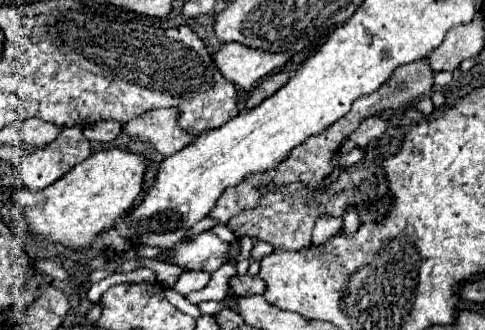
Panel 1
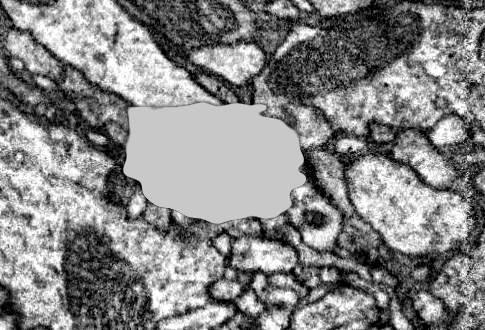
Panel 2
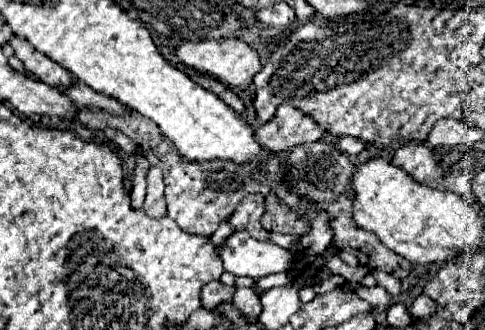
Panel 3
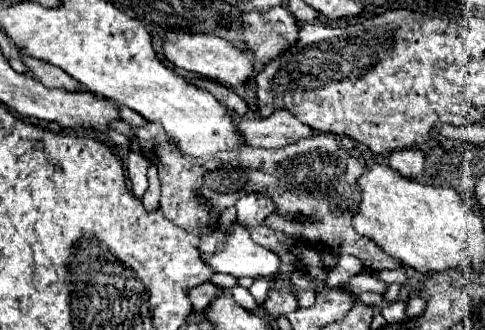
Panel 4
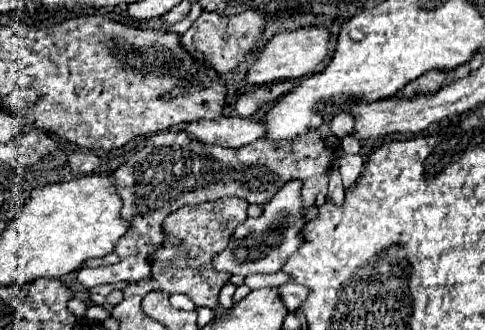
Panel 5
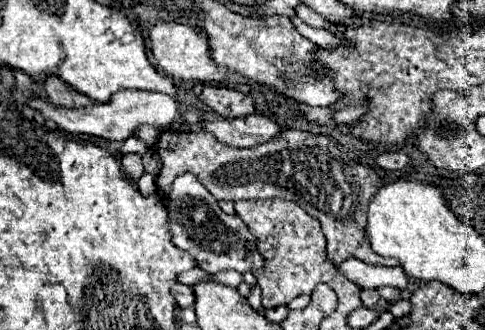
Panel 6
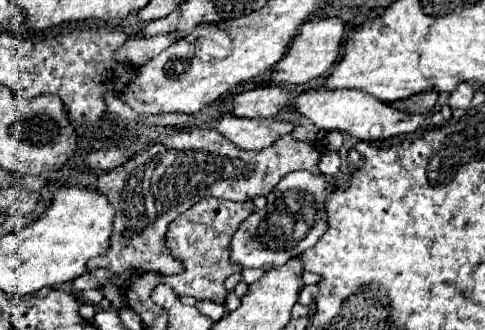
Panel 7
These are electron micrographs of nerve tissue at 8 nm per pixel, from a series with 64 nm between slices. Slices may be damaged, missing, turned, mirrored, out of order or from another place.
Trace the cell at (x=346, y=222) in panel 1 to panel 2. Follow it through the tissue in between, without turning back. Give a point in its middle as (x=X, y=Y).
(x=137, y=206)

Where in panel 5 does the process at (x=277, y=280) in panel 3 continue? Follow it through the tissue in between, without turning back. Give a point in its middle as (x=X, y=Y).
(x=225, y=299)

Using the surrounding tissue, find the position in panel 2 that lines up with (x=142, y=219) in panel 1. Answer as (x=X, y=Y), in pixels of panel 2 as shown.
(x=342, y=219)

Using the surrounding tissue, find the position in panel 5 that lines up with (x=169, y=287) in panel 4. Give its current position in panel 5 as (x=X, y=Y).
(x=315, y=287)

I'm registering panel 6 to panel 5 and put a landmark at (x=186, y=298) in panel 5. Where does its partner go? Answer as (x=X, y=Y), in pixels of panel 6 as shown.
(x=298, y=298)

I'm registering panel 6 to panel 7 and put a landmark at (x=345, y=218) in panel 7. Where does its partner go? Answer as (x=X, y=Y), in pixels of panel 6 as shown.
(x=139, y=218)

